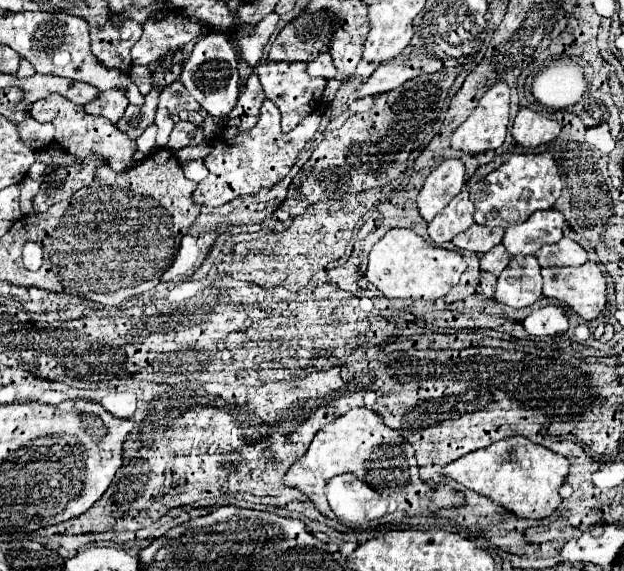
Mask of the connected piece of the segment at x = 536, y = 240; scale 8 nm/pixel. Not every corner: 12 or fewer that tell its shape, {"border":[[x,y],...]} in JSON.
{"border":[[557,209],[535,211],[509,225],[505,249],[533,255],[563,237],[565,217]]}

